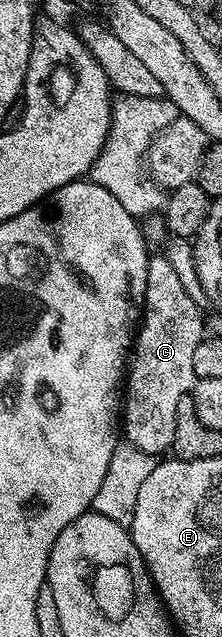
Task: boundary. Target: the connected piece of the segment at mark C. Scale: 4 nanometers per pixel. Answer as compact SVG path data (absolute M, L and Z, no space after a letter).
M152 256L147 263L145 299L133 337L133 352L125 373L125 396L121 401L121 433L127 436L126 444L152 455L163 455L170 450L177 427L177 403L192 392L191 384L196 384L193 354L204 336L205 317L203 321L174 263L167 257Z

